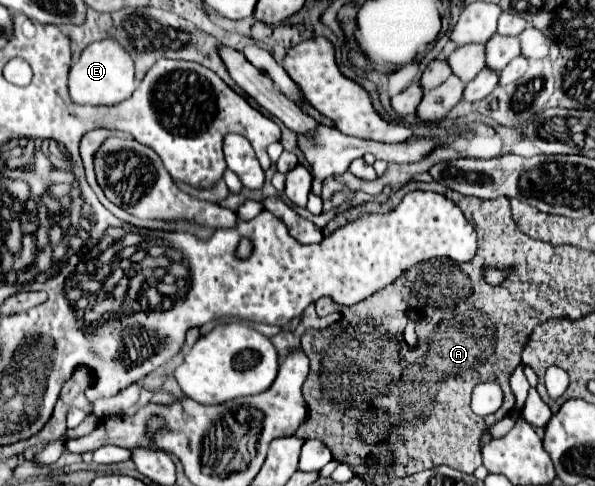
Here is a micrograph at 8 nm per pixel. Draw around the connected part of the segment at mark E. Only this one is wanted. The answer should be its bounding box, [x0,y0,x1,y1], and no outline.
[68,40,139,106]

